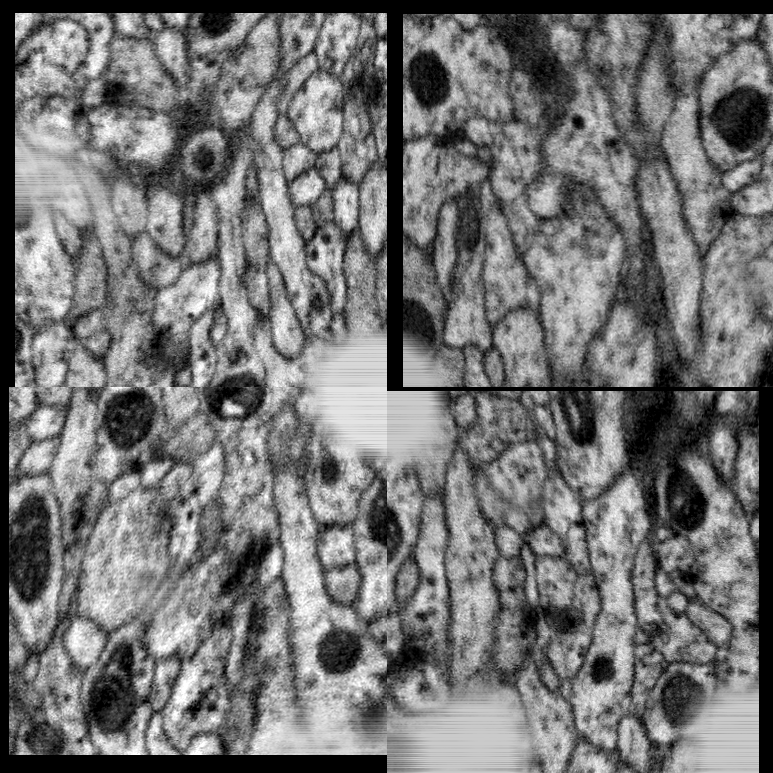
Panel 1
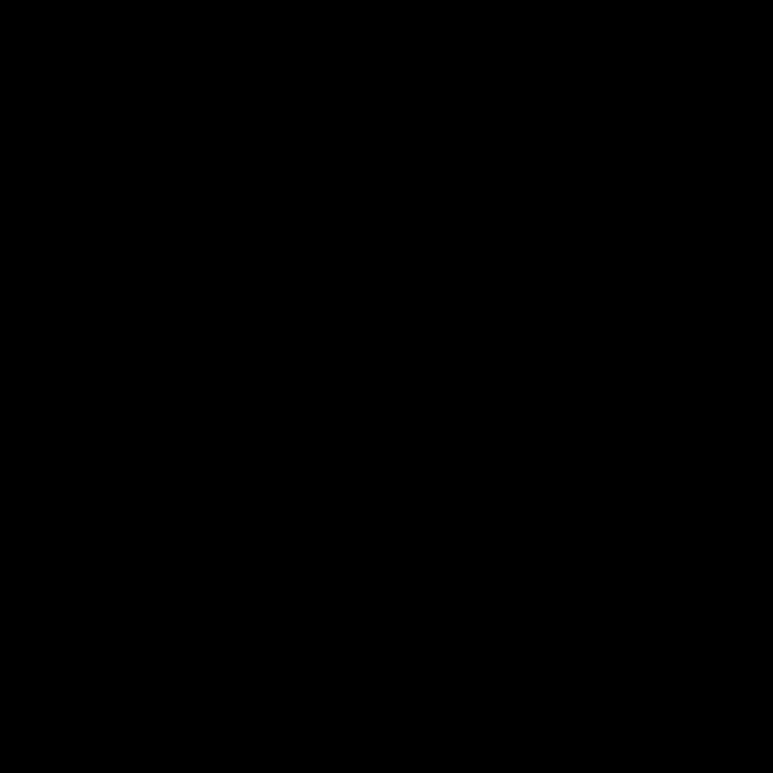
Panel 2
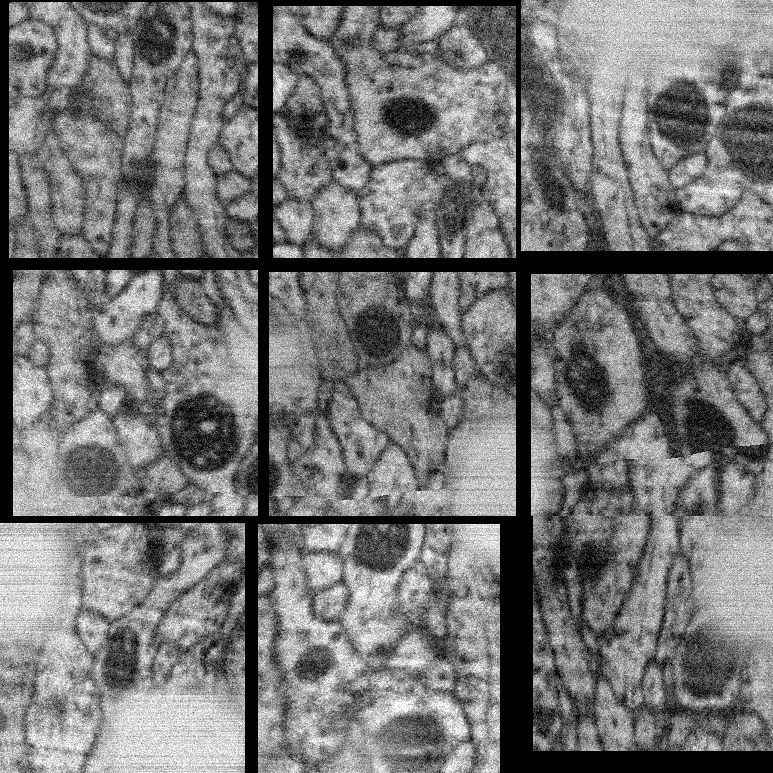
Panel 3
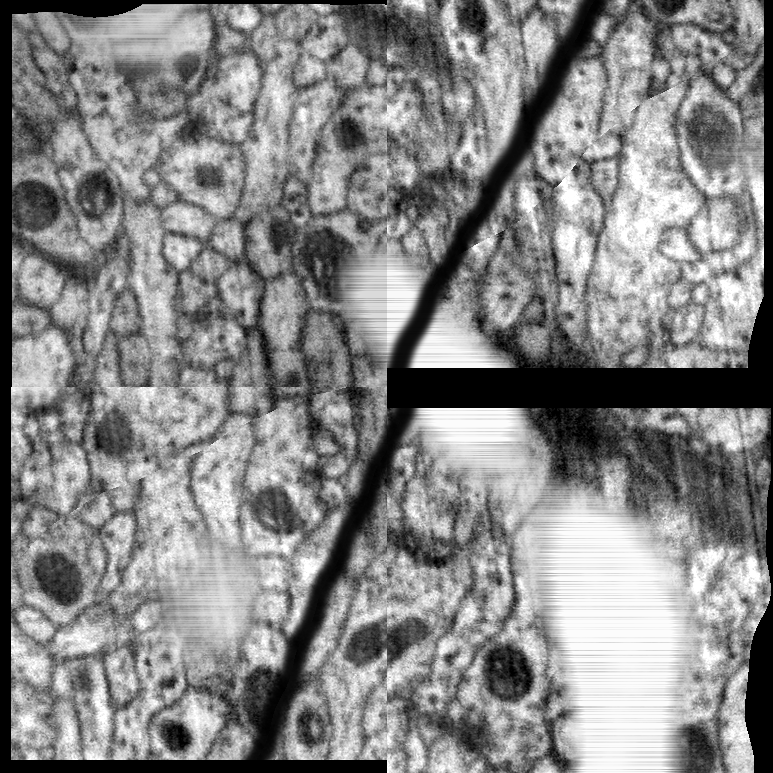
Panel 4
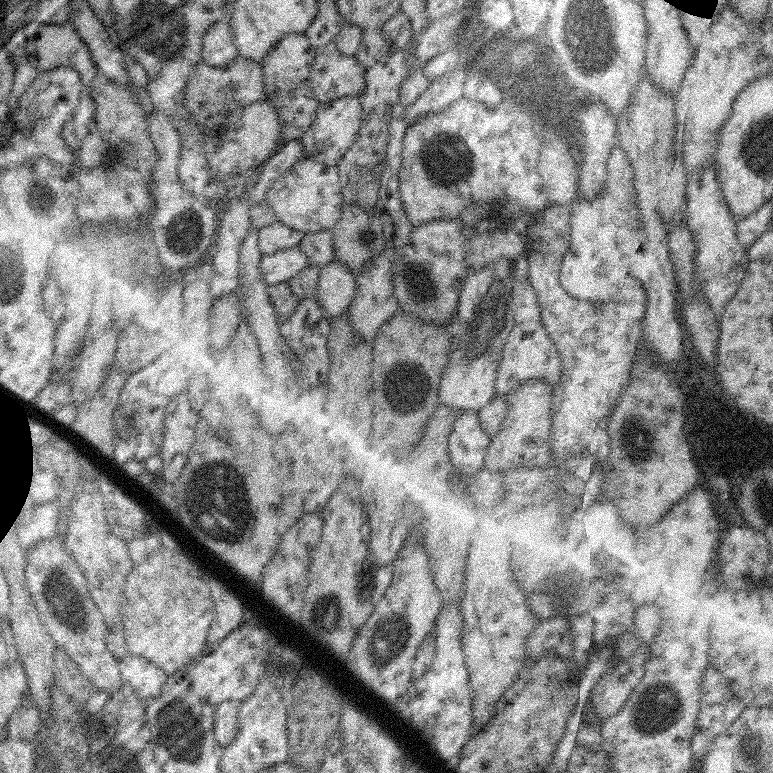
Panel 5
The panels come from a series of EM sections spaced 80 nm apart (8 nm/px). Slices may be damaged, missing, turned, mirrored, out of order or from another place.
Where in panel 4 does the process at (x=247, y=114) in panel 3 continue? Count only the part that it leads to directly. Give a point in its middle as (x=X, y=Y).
(x=206, y=172)

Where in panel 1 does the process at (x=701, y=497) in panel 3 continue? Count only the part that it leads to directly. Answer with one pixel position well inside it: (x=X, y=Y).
(x=676, y=637)

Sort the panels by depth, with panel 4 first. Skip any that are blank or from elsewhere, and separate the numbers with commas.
4, 5, 1, 3

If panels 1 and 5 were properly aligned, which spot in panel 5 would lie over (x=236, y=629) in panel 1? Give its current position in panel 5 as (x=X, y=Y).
(x=294, y=676)

